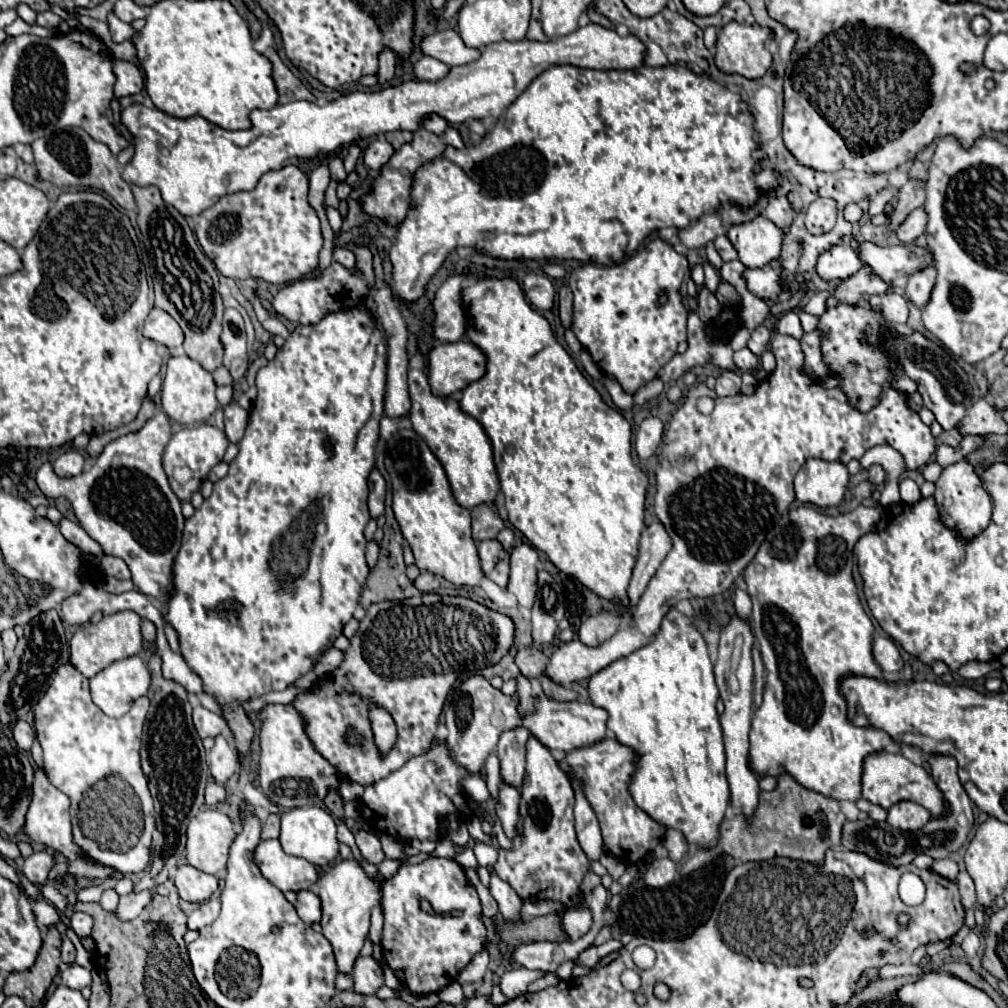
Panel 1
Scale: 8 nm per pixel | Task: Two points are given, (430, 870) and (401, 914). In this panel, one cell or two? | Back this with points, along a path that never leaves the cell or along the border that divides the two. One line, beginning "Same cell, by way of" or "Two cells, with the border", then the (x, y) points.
Same cell, by way of (418, 870), (398, 905)

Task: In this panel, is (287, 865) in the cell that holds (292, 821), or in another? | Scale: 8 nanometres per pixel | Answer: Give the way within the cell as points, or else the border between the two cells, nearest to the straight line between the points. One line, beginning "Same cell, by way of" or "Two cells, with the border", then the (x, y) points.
Two cells, with the border (279, 839), (281, 848), (287, 854), (304, 858), (320, 870)

